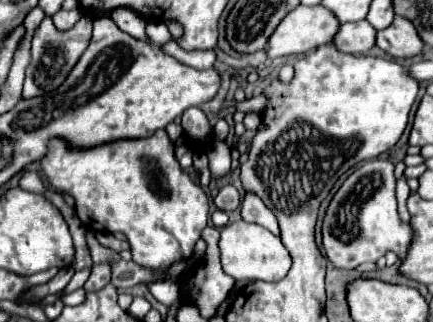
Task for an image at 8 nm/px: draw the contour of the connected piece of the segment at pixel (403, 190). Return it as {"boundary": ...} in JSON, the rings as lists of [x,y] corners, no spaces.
{"boundary":[[[401,177],[397,181],[397,201],[399,201],[399,213],[401,213],[401,219],[403,221],[409,221],[411,219],[411,215],[407,211],[407,197],[409,197],[409,193],[411,193],[411,189],[407,185],[407,179]]]}

